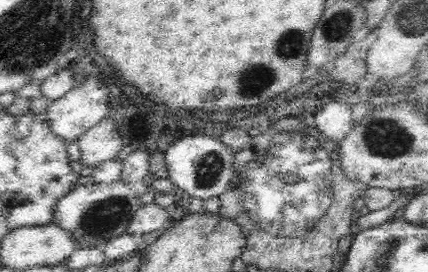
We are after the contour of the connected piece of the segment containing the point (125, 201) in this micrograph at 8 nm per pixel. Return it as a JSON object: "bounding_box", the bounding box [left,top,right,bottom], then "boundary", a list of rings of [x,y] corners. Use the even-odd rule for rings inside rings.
{"bounding_box":[52,181,139,249],"boundary":[[[120,181],[103,185],[92,182],[76,185],[60,200],[56,200],[52,223],[71,234],[77,249],[102,247],[110,239],[126,233],[134,212],[139,208],[137,194],[138,190]]]}

